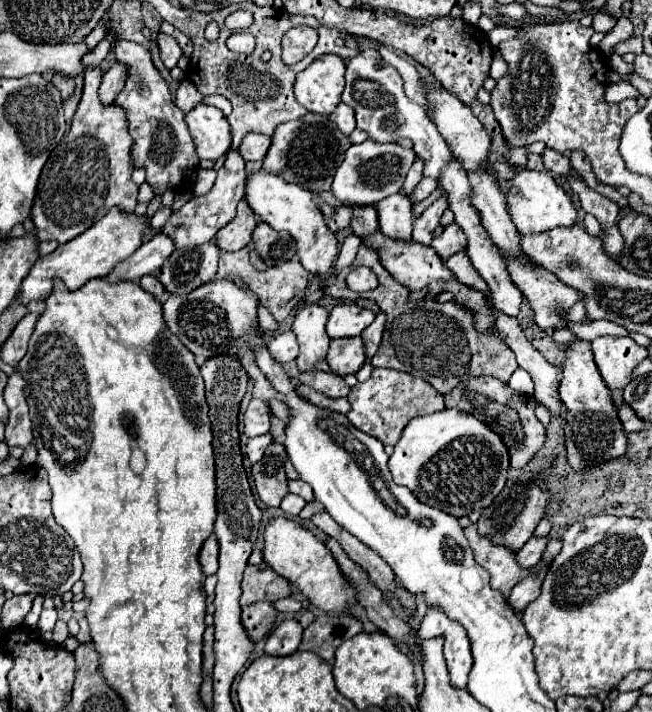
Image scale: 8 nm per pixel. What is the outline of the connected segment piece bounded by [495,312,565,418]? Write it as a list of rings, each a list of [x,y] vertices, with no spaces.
[[[497,312],[495,320],[497,330],[505,336],[505,344],[515,352],[517,364],[527,370],[535,382],[535,392],[533,398],[543,404],[553,416],[563,414],[563,402],[559,400],[557,388],[559,388],[559,372],[561,368],[555,364],[549,364],[539,350],[531,346],[531,342],[525,338],[517,318],[505,316],[503,312]]]

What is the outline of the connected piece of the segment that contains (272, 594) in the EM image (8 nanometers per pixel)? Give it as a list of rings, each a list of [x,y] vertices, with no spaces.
[[[247,564],[245,568],[245,576],[241,582],[241,604],[253,604],[259,600],[267,600],[267,602],[275,602],[279,598],[289,596],[291,588],[289,582],[279,576],[273,568],[259,568],[253,564]]]

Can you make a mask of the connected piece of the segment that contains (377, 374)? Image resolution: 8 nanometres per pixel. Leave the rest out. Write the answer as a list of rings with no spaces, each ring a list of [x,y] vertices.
[[[375,368],[369,380],[359,382],[357,386],[351,388],[347,398],[351,402],[351,412],[347,414],[349,422],[355,428],[359,428],[361,432],[375,436],[383,444],[397,444],[403,428],[407,426],[407,422],[411,418],[441,412],[445,408],[443,394],[435,392],[435,388],[431,388],[431,384],[427,384],[425,380],[419,380],[407,372],[387,370],[387,368]]]

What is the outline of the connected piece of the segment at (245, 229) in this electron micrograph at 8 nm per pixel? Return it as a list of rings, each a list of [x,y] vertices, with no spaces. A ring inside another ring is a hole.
[[[241,200],[237,206],[237,216],[219,230],[217,246],[223,252],[235,252],[251,242],[251,234],[257,226],[257,214],[249,208],[247,200]]]

